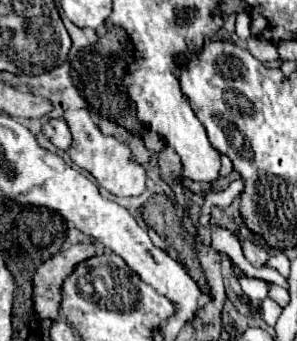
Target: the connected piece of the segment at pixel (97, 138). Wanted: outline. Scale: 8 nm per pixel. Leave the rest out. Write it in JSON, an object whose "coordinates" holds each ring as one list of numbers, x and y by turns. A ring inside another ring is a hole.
{"coordinates":[[68,109,64,111,62,119,66,121,72,133,72,145,68,149,68,155,78,167,92,173,102,187,106,187,118,197,132,197,144,191,146,171,142,169,142,165,130,161,130,149,126,143,120,143,114,137,104,137,102,131,94,123,90,123,90,113,86,109]]}

